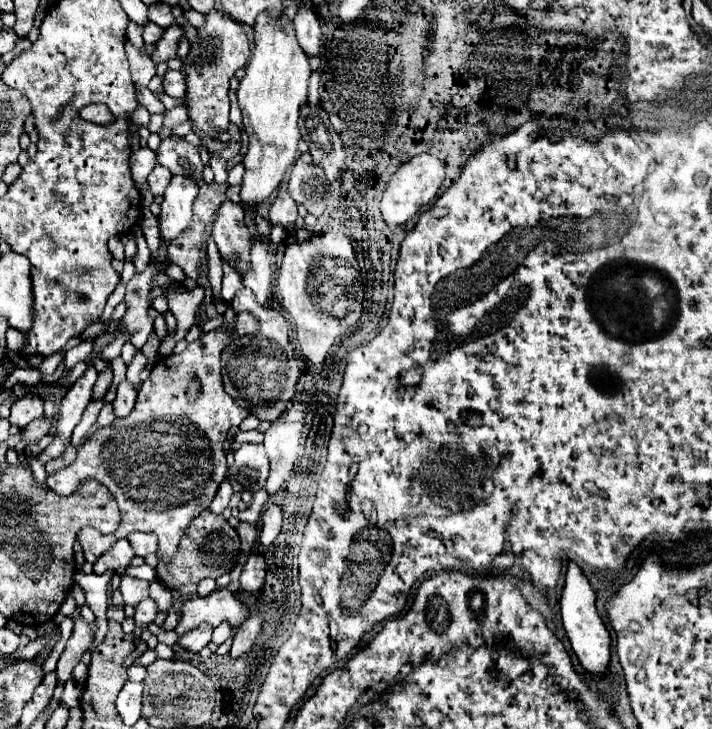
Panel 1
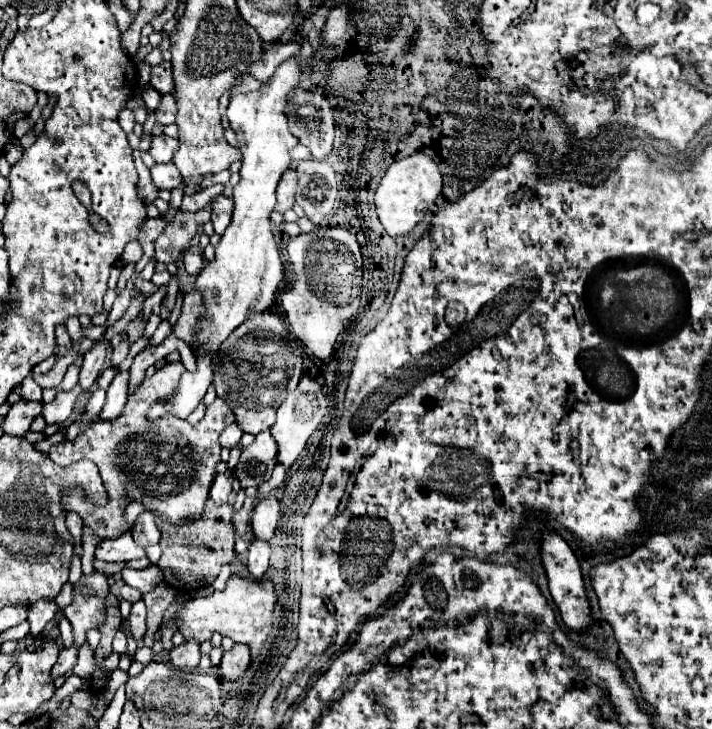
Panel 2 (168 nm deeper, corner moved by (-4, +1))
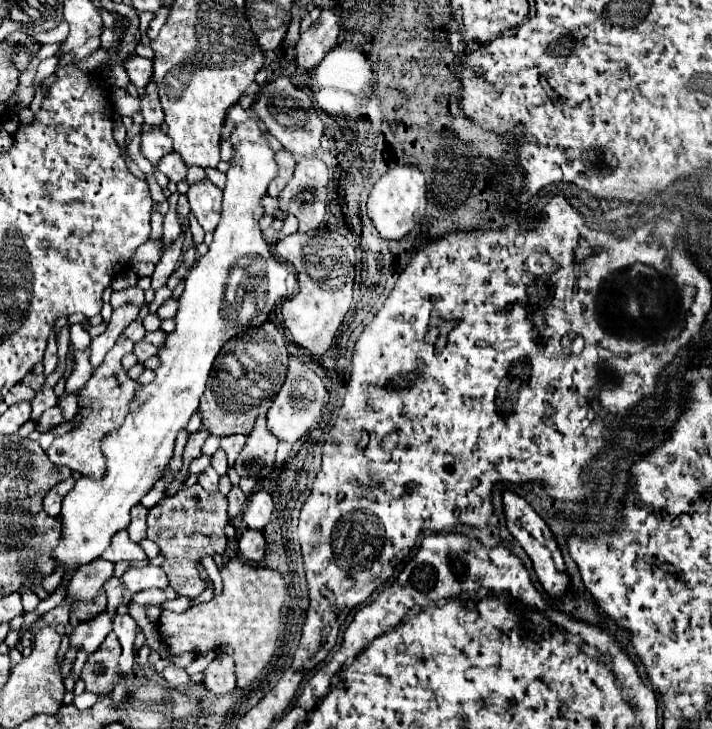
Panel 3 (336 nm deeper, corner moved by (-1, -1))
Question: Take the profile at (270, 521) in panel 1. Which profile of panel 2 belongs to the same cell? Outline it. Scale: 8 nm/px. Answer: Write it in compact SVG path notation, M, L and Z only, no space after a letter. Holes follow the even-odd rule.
M269 495L257 503L251 515L251 529L257 539L269 541L275 535L275 527L279 521L279 501Z

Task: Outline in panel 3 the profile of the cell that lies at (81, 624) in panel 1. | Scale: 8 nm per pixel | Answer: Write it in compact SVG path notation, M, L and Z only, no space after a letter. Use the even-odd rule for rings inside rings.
M98 559L98 561L90 561L82 567L78 567L78 571L74 573L74 577L68 583L68 595L74 597L74 601L92 601L98 591L102 589L104 581L110 579L114 573L114 563Z

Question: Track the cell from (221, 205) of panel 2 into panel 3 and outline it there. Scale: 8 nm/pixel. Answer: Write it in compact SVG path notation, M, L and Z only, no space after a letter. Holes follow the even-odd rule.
M208 179L192 185L186 193L190 209L204 231L214 231L222 213L222 191Z

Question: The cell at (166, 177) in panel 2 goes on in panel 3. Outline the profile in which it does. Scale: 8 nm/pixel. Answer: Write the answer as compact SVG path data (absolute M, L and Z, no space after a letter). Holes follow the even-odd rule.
M168 153L166 157L162 157L158 163L158 169L174 183L178 183L186 177L186 165L182 159L178 159L178 153Z

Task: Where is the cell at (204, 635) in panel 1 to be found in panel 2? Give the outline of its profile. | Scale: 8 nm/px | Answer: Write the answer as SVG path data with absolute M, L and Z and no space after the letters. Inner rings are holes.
M187 641L179 647L173 647L173 651L169 653L169 663L175 669L181 671L193 671L199 665L199 643L197 641Z

